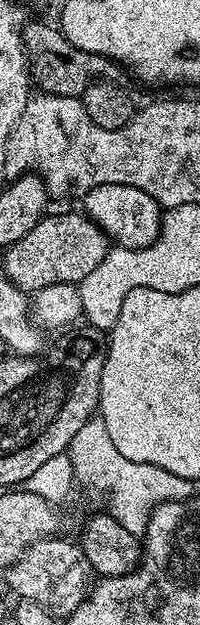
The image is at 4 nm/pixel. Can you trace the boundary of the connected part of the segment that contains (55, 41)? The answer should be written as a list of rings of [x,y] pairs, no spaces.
[[[54,24],[33,25],[24,28],[22,35],[24,48],[27,50],[31,80],[36,90],[62,97],[82,98],[83,92],[92,83],[112,76],[113,63],[107,57],[73,47],[73,43],[65,39],[63,30]]]

